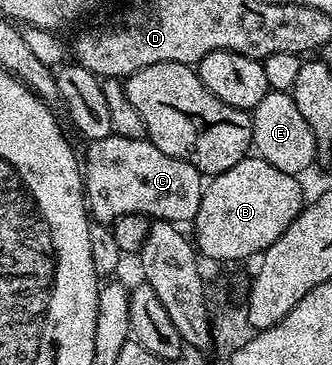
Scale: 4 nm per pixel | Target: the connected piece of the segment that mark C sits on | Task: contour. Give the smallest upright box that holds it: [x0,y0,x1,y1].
[82,135,206,226]

